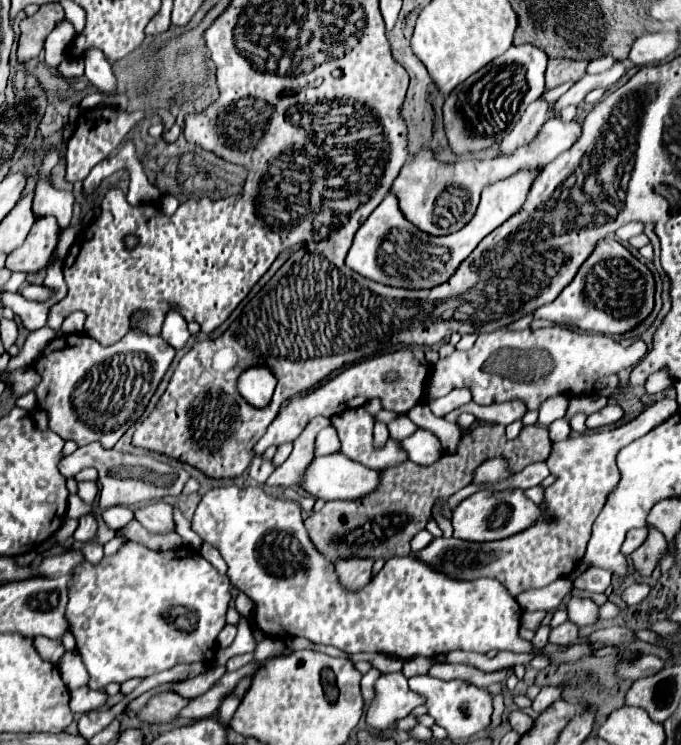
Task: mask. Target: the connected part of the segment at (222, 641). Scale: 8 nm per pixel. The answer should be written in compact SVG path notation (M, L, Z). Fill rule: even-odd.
M227 624L227 628L223 628L223 630L221 630L221 634L219 634L219 638L217 638L219 648L227 648L227 646L233 642L235 634L237 634L237 628L235 628L235 626L231 626L231 624Z

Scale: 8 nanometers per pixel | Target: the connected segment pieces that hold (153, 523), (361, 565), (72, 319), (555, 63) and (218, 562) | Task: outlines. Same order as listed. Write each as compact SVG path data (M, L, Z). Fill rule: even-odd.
M155 502L155 504L149 504L149 506L139 506L139 508L135 508L133 516L149 532L165 534L165 532L175 530L171 506L167 502Z
M337 560L335 568L341 584L345 584L347 590L357 590L371 580L373 560Z
M73 312L71 316L65 318L63 322L63 334L75 334L75 332L83 332L83 324L85 324L85 314Z
M555 58L549 60L547 64L547 88L559 86L563 82L577 82L585 76L585 68L587 68L587 60L569 60L569 58Z
M204 542L199 552L203 558L209 561L218 570L220 574L226 575L227 564L224 562L223 558L221 558L219 551L214 546Z

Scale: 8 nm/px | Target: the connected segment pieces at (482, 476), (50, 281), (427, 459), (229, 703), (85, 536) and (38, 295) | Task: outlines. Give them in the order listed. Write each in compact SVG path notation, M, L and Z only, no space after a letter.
M493 458L493 460L487 460L485 464L481 464L477 468L477 476L475 476L475 482L499 482L499 480L505 480L509 478L509 470L505 468L505 460L503 458Z
M53 260L53 264L49 264L49 268L47 268L47 276L45 276L45 280L43 280L43 286L45 288L49 288L49 290L53 290L53 292L57 292L57 290L67 290L65 288L65 282L63 282L63 264L61 264L61 260Z
M421 428L415 434L407 436L401 442L401 446L405 448L407 460L411 460L415 464L421 464L421 466L433 464L443 454L443 448L441 448L439 438L433 432L421 430Z
M231 696L226 698L219 710L218 710L218 716L219 720L221 720L222 724L225 724L225 726L229 726L230 722L240 704L241 699L237 696Z
M83 516L83 518L79 520L79 526L77 526L73 538L79 540L79 542L87 542L87 540L91 540L91 538L95 536L95 532L97 532L97 522L95 522L95 518L93 518L93 516Z
M25 286L19 290L19 294L27 300L45 300L49 296L49 292L43 286Z

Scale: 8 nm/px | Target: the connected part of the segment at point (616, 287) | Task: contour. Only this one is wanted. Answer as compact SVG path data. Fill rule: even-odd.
M601 240L587 262L581 266L573 282L551 302L535 310L535 318L545 318L555 324L575 326L587 332L605 336L621 336L637 328L655 306L655 280L649 268L639 262L617 240ZM589 276L589 294L587 294Z

